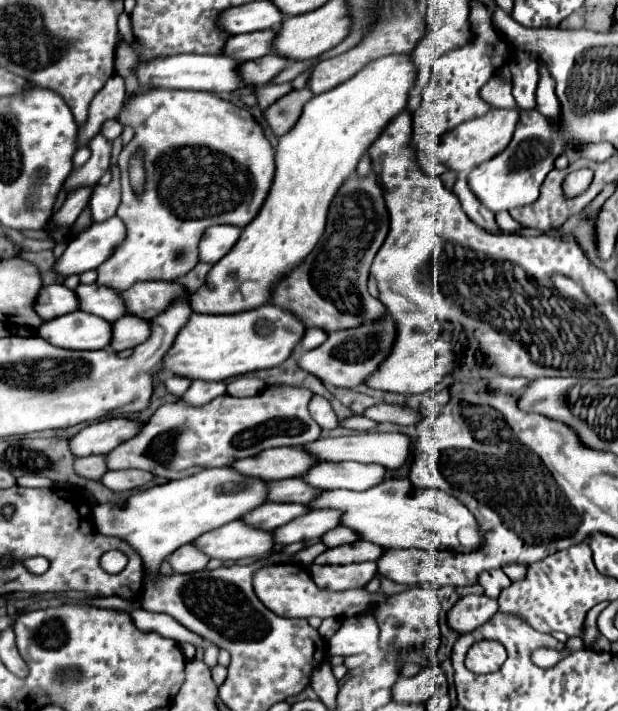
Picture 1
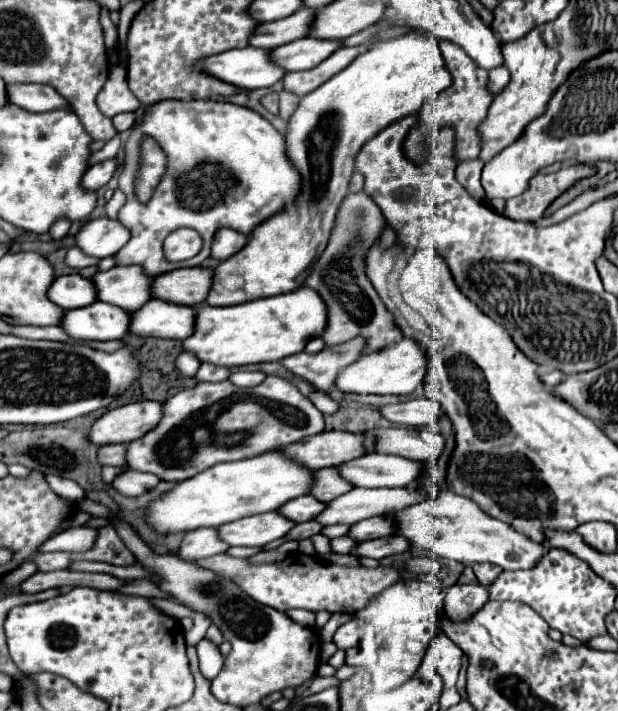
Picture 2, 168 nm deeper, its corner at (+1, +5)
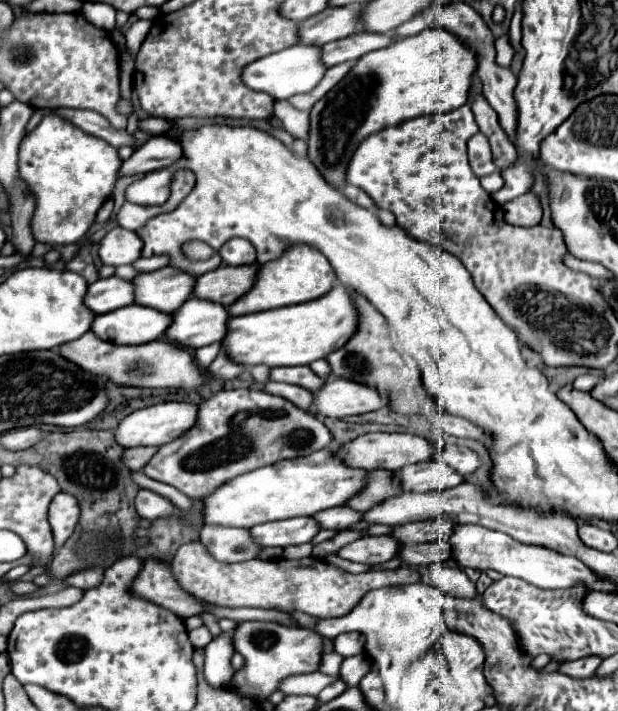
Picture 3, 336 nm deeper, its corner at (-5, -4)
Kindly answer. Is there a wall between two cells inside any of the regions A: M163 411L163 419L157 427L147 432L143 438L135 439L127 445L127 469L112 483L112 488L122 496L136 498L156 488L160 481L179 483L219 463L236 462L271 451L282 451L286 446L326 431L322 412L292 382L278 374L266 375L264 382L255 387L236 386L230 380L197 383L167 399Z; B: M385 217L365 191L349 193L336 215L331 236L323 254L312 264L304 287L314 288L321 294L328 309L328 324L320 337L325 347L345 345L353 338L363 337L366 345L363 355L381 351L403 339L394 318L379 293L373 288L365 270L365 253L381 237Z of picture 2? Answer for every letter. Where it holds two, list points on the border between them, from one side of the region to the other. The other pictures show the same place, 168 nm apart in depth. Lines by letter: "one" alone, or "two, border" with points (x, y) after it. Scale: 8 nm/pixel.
A: two, border (127, 468), (153, 473), (160, 480)
B: one

